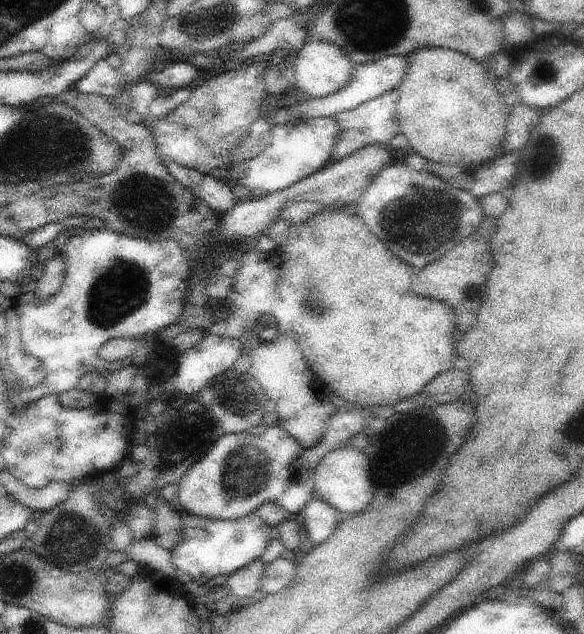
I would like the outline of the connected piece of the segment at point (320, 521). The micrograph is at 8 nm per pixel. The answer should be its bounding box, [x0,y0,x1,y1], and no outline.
[300,496,343,544]

